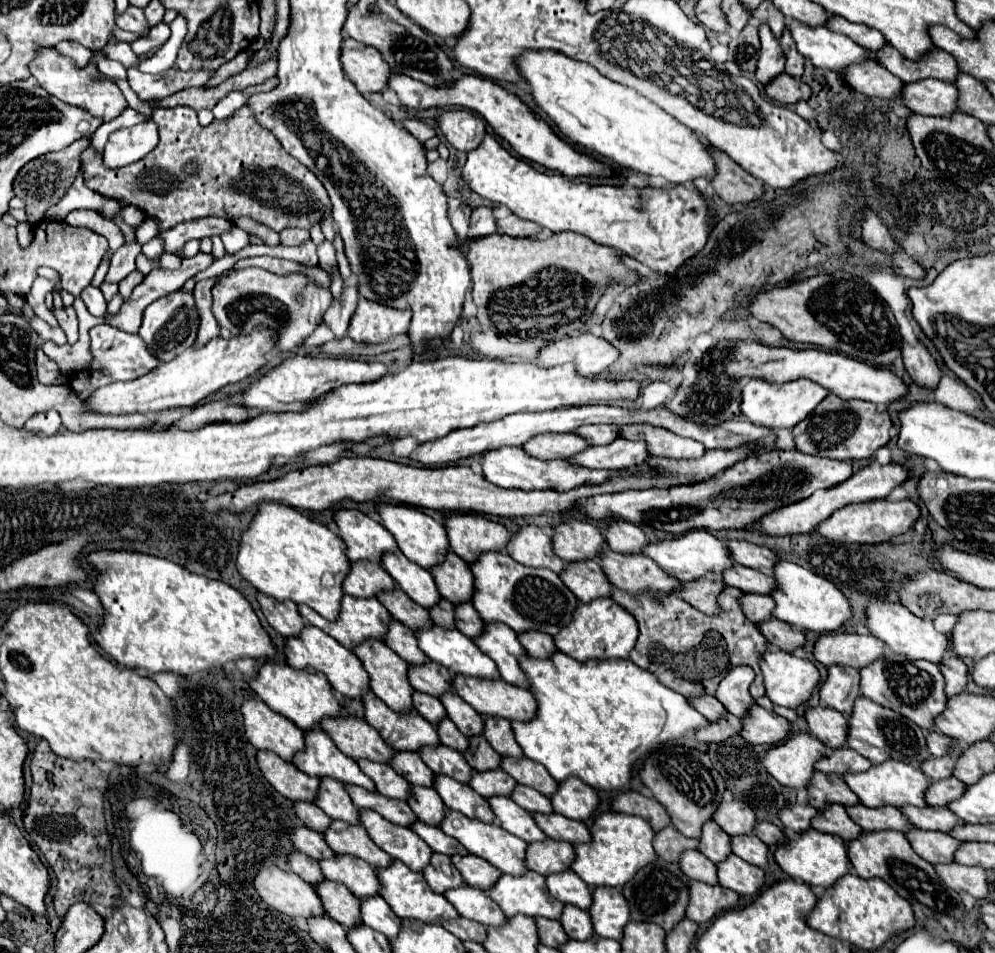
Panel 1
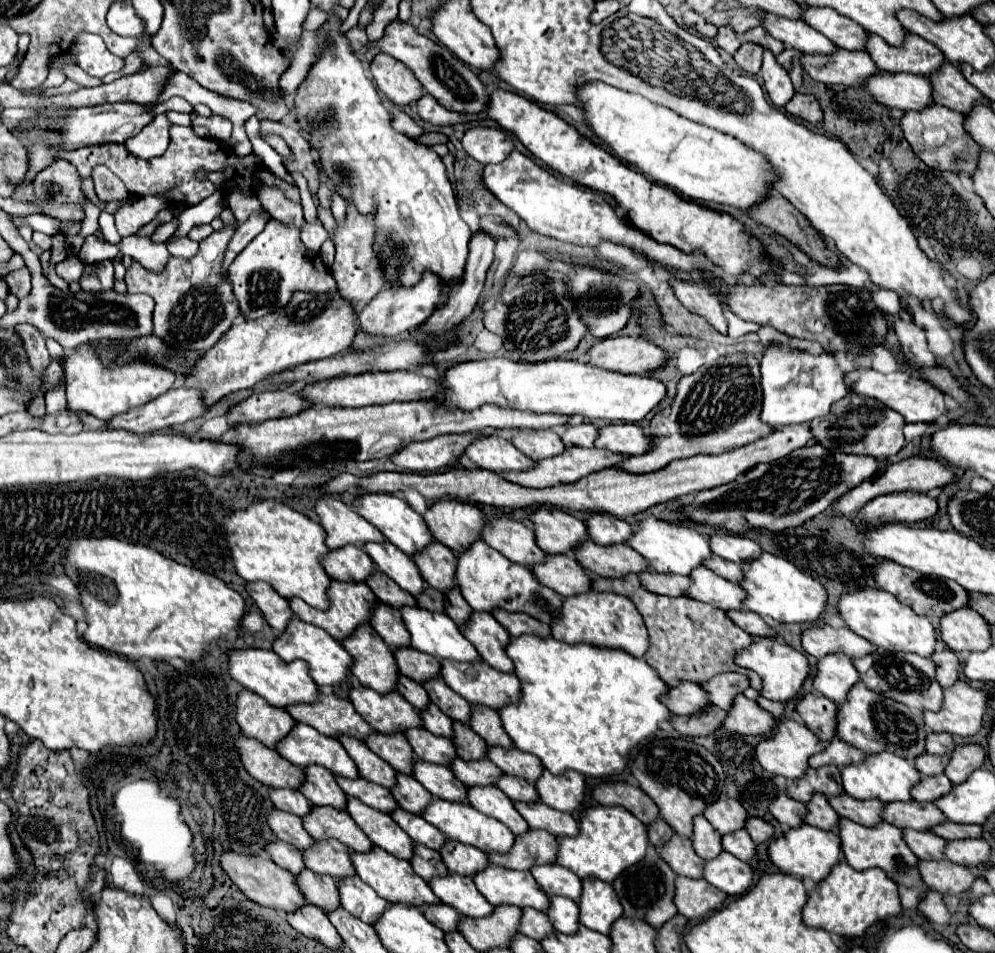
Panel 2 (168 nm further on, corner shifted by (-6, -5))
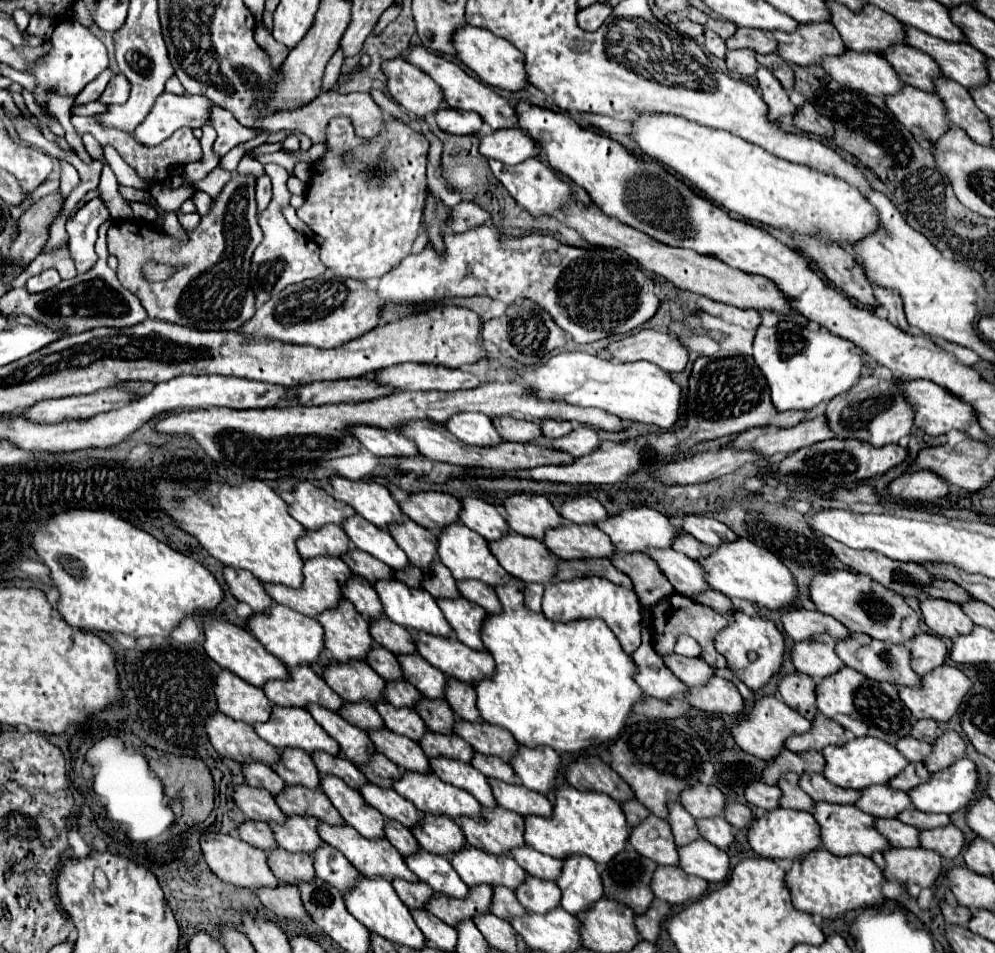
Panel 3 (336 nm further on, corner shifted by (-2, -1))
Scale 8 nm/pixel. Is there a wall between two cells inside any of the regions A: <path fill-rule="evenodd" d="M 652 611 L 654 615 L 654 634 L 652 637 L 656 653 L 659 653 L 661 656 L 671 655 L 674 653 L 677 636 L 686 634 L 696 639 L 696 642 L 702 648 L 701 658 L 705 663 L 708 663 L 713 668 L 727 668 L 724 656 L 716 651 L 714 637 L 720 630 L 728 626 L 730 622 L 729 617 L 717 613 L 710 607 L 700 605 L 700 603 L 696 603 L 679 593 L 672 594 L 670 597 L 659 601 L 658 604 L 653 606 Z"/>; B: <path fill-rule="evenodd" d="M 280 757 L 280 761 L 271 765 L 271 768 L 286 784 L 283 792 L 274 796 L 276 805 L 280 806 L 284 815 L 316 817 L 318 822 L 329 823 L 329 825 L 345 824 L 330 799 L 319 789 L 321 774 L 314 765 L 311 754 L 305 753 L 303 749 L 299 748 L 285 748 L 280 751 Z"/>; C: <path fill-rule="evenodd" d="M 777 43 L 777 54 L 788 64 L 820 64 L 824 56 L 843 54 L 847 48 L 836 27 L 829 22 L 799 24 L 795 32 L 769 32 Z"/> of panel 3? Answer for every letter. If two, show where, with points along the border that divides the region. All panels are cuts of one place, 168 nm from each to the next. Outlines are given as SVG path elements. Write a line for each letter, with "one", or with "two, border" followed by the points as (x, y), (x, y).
A: one
B: two, border (286, 784), (299, 784), (307, 788), (318, 788)
C: one

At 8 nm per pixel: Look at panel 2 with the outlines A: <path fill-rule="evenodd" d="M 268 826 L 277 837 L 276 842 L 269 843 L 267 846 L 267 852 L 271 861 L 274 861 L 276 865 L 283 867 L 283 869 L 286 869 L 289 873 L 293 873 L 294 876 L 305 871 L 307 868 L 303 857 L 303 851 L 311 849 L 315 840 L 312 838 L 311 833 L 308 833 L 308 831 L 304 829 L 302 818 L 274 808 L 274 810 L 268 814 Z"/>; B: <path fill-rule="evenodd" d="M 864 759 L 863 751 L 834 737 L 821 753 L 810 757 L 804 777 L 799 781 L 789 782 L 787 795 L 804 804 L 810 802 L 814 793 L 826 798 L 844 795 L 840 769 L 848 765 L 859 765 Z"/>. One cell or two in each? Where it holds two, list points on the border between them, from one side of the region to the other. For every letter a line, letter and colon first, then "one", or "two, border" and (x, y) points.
A: two, border (277, 840), (283, 840), (292, 844), (302, 852)
B: two, border (809, 767), (817, 768), (825, 764), (834, 764), (839, 769)

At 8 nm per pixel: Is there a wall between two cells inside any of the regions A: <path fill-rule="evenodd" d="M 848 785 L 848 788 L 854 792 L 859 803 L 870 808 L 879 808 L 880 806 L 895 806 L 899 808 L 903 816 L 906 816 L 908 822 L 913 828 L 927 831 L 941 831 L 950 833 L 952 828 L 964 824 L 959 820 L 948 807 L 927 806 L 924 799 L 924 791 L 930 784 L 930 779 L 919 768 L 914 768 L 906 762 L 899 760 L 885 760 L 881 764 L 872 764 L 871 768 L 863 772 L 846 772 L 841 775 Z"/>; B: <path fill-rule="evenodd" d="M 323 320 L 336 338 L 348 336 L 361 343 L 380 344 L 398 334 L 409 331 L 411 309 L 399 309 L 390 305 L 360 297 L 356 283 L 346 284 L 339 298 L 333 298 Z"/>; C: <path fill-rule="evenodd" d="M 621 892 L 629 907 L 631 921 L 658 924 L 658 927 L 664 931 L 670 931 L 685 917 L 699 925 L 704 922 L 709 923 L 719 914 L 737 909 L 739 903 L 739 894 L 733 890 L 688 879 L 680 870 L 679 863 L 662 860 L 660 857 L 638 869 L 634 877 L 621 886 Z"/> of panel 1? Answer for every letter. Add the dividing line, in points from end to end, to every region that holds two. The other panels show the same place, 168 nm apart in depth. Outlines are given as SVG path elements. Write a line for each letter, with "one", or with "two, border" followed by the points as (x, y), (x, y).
A: two, border (926, 806), (906, 803), (899, 809)
B: two, border (359, 296), (345, 331), (346, 335)
C: two, border (689, 879), (688, 898), (685, 916)

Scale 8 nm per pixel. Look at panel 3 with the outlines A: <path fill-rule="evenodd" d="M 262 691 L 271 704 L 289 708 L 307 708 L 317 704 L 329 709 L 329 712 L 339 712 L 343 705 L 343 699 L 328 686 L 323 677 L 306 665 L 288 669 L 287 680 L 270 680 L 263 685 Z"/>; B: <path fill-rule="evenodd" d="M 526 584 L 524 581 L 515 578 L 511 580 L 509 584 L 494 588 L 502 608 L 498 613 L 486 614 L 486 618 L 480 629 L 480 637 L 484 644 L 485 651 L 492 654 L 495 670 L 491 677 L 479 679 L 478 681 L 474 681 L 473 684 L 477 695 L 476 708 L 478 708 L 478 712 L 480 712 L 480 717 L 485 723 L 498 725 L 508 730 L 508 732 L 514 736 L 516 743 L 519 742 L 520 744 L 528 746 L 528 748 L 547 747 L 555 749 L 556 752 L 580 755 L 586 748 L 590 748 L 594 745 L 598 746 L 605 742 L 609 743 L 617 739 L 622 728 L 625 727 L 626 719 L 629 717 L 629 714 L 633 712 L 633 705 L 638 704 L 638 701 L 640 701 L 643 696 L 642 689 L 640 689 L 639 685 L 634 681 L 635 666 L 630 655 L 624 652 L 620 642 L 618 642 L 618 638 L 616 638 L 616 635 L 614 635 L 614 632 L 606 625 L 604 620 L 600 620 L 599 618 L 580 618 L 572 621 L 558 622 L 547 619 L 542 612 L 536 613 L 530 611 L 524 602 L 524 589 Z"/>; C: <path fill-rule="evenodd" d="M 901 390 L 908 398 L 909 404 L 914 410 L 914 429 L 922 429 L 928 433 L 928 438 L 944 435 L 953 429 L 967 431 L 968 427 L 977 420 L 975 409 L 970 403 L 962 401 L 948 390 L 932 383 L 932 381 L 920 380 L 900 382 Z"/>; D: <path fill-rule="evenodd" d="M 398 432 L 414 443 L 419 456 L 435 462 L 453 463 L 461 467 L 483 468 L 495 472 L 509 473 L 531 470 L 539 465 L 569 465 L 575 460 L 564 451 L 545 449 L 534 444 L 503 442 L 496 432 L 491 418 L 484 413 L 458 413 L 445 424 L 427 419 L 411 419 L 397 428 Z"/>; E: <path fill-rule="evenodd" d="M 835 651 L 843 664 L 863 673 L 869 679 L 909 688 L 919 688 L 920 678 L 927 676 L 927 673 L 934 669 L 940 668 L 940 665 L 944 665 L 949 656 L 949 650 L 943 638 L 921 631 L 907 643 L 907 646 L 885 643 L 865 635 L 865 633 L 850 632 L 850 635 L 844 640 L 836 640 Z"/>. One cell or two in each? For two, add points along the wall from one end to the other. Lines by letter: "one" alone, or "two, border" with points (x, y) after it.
A: one
B: one
C: one
D: two, border (445, 424), (449, 432), (467, 444), (491, 447), (494, 444), (503, 442)
E: two, border (907, 646), (906, 648), (910, 654), (911, 668), (920, 677)

